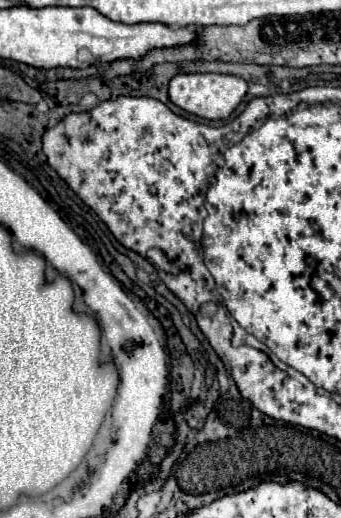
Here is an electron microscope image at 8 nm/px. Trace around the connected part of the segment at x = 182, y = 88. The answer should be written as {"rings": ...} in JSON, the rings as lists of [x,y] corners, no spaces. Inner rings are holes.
{"rings":[[[177,74],[169,84],[169,98],[173,104],[177,104],[189,114],[207,120],[229,118],[237,110],[245,94],[247,94],[247,82],[239,76],[229,76],[229,74]]]}

